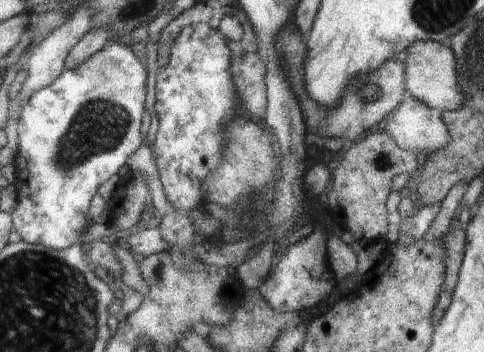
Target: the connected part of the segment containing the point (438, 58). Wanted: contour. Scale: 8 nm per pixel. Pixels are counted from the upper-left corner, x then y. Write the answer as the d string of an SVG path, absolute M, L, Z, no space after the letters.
M418 41L406 51L408 58L405 66L410 96L441 112L459 109L465 98L459 85L458 63L455 61L454 51L438 44L438 41Z

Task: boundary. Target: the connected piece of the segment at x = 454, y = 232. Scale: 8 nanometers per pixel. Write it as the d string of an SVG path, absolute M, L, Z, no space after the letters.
M462 228L452 229L444 237L444 246L447 252L445 264L447 266L445 281L443 282L440 298L434 308L432 324L437 327L447 312L448 305L451 304L454 296L455 286L459 282L459 270L462 268L464 257L467 252L467 230Z

